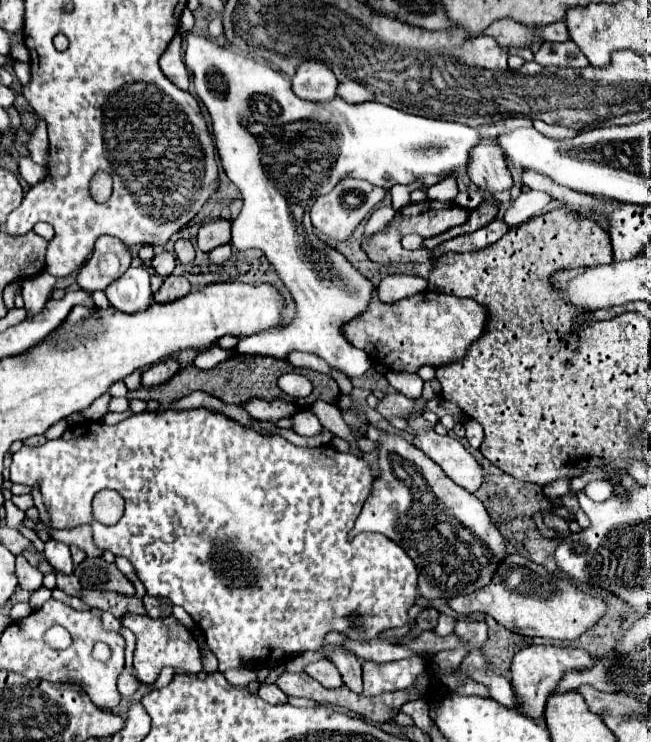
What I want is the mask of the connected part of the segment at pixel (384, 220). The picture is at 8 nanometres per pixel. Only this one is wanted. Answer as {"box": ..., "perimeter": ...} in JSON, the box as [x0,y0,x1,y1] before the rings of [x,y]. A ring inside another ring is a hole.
{"box":[364,206,396,236],"perimeter":[[[382,206],[382,208],[378,208],[378,210],[370,216],[370,220],[366,222],[366,226],[364,226],[364,236],[374,236],[374,234],[380,232],[382,228],[386,228],[386,224],[392,220],[394,214],[396,214],[396,210],[394,210],[392,206]]]}

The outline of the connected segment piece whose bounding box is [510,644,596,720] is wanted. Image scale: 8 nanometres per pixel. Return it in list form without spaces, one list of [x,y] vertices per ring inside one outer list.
[[[528,646],[524,650],[520,650],[510,666],[510,674],[512,674],[512,686],[514,692],[520,700],[520,708],[518,712],[534,718],[534,720],[542,720],[542,712],[544,712],[544,702],[548,700],[548,694],[554,690],[554,686],[564,678],[564,674],[568,670],[588,670],[592,668],[596,662],[596,658],[584,650],[584,648],[564,648],[564,646]]]

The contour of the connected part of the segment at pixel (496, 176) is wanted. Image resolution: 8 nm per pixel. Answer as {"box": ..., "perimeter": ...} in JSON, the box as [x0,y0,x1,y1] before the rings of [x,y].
{"box":[470,144,512,194],"perimeter":[[[478,144],[472,150],[470,180],[490,194],[512,188],[512,176],[506,168],[506,160],[496,152],[496,148],[492,148],[492,144]]]}

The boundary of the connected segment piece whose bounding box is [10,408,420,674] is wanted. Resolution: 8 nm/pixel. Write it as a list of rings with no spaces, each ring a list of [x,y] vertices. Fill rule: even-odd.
[[[206,408],[172,412],[166,410],[162,414],[142,412],[132,414],[130,418],[114,424],[104,426],[98,422],[82,422],[70,426],[62,438],[48,440],[44,446],[22,446],[14,452],[14,460],[10,466],[10,480],[16,484],[34,486],[40,482],[42,500],[46,512],[50,516],[50,528],[76,528],[80,524],[92,524],[94,544],[100,550],[110,550],[114,556],[124,556],[136,568],[138,578],[146,586],[148,596],[168,598],[172,604],[182,606],[196,622],[200,632],[206,638],[210,652],[218,658],[218,672],[226,672],[230,668],[246,668],[246,666],[268,666],[280,664],[284,658],[292,654],[302,654],[308,650],[316,650],[322,646],[328,632],[344,634],[356,642],[368,642],[374,638],[382,638],[384,632],[398,628],[398,624],[408,624],[408,610],[416,604],[418,592],[418,568],[412,558],[390,538],[370,532],[352,534],[354,522],[358,512],[362,510],[364,502],[372,494],[374,488],[374,474],[370,464],[364,458],[354,454],[336,452],[332,446],[318,446],[318,448],[298,448],[290,444],[280,434],[260,434],[234,424],[220,412],[210,412]],[[110,488],[120,492],[126,502],[124,516],[114,526],[102,526],[92,520],[92,498],[96,492]]]

